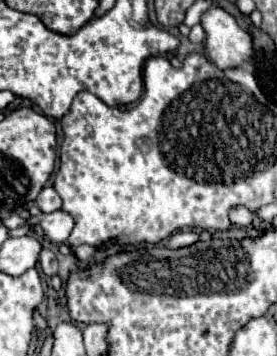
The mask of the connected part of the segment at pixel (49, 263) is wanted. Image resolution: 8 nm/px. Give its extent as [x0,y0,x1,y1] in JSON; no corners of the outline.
[39,249,59,277]

